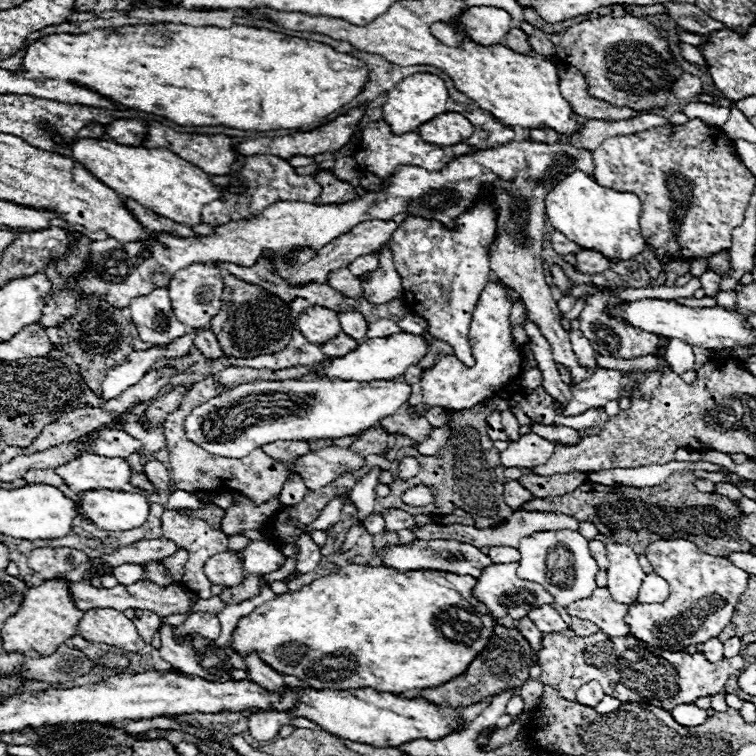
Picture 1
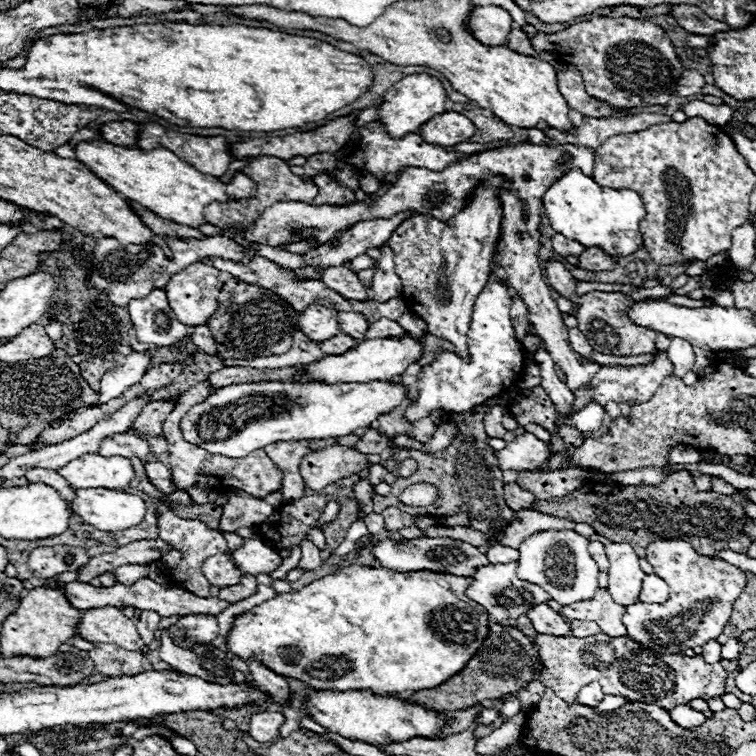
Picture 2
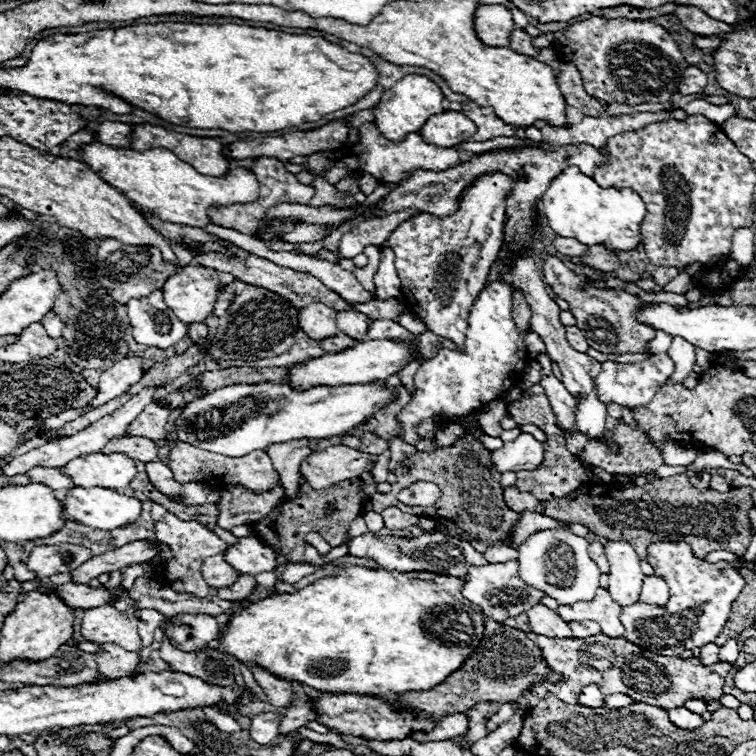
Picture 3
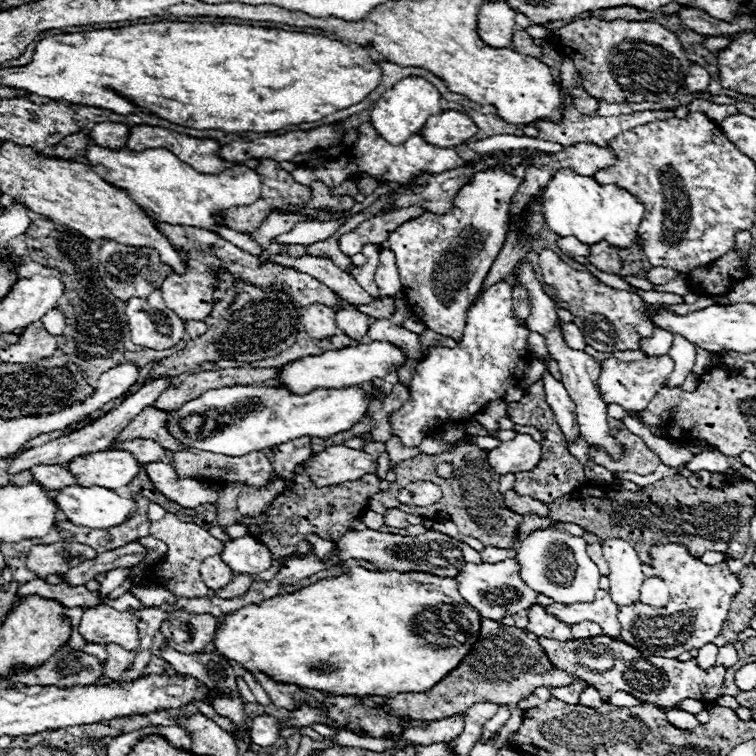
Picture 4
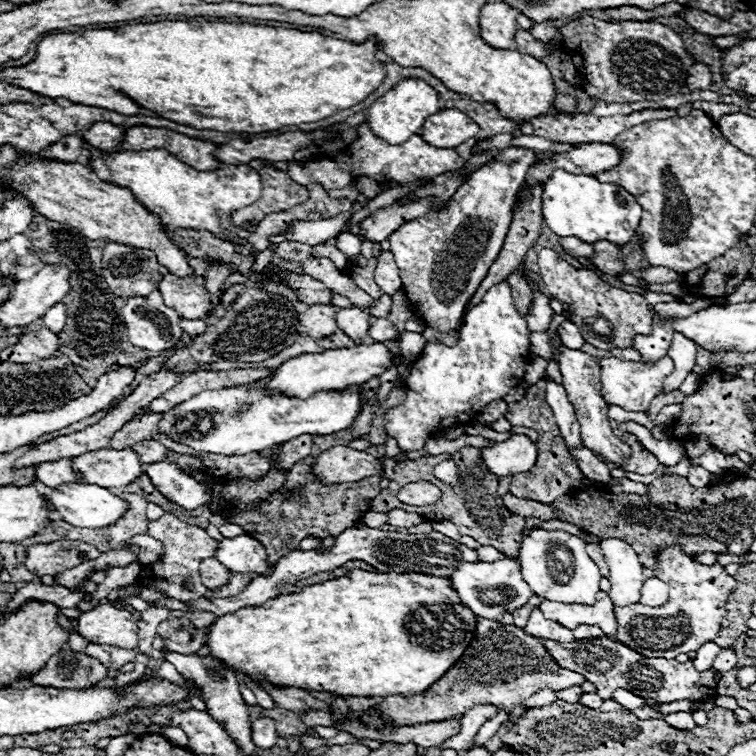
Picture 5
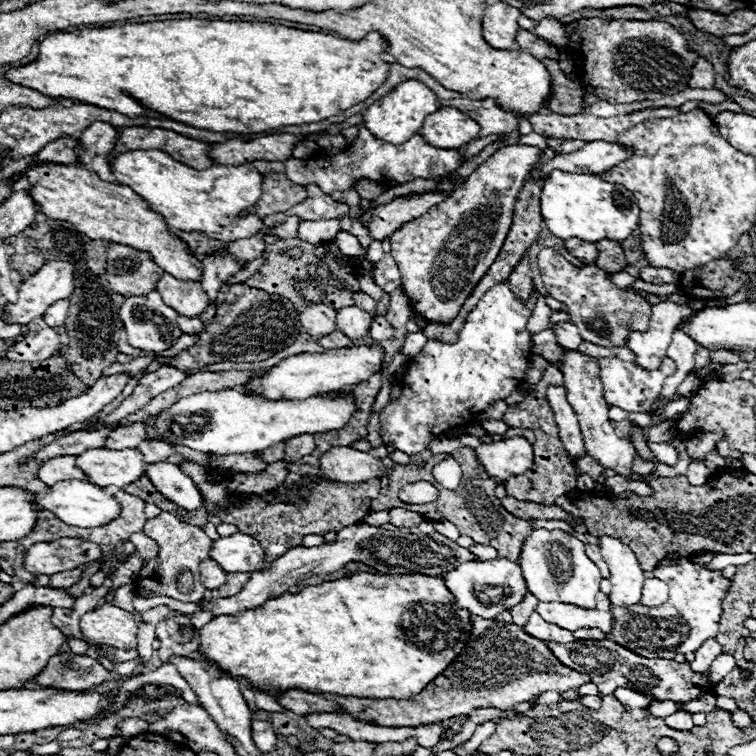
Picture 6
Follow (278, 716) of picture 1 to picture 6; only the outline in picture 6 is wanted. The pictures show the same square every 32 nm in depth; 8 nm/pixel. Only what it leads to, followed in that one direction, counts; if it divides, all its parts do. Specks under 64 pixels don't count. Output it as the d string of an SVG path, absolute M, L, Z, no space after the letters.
M254 720L252 722L252 740L262 752L272 752L276 748L276 734L272 724L264 720Z

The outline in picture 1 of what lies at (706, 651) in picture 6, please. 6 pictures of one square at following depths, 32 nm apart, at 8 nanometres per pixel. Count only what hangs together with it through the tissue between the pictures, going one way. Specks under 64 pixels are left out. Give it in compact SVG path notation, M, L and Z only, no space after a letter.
M710 638L710 642L704 642L704 644L700 646L700 650L702 650L702 654L706 654L706 660L708 660L708 662L718 662L718 660L722 660L722 658L724 658L724 656L722 656L722 648L724 648L724 644L718 642L718 638Z

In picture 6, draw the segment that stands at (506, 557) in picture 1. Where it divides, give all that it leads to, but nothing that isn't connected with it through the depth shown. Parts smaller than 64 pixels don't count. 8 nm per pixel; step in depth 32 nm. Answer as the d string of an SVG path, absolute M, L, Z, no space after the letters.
M474 544L468 548L476 558L482 558L482 560L490 560L490 558L498 558L496 550L492 546L484 546L484 544Z

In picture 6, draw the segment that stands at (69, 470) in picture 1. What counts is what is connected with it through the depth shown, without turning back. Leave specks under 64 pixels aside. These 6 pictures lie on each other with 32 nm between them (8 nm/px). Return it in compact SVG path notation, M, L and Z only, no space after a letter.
M136 448L86 450L76 458L76 466L88 474L88 480L98 486L124 488L146 474L146 462Z

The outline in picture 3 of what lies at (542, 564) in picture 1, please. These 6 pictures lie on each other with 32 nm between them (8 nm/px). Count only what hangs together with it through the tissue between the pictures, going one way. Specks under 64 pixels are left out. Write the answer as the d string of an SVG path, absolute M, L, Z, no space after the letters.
M538 530L528 536L516 550L518 550L518 576L542 590L546 596L554 598L558 604L574 604L574 602L588 602L594 600L598 590L598 566L588 556L588 542L582 536L574 536L568 530Z

